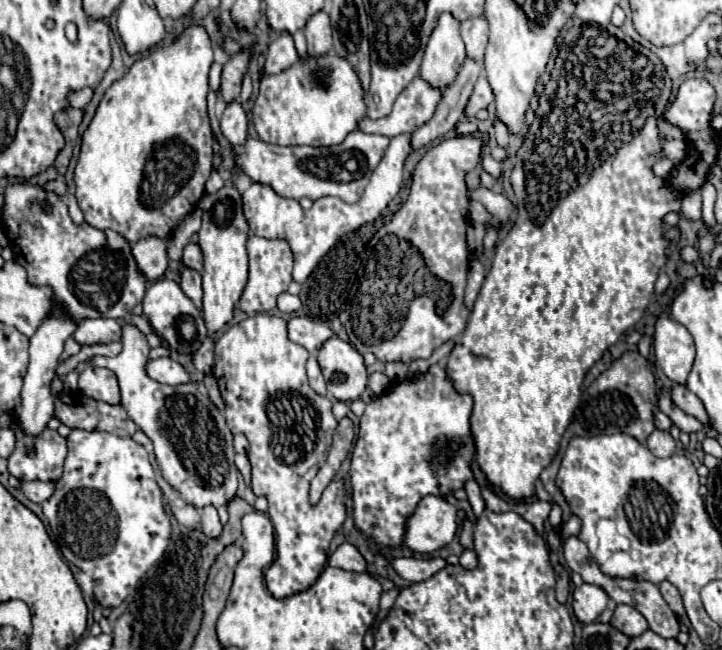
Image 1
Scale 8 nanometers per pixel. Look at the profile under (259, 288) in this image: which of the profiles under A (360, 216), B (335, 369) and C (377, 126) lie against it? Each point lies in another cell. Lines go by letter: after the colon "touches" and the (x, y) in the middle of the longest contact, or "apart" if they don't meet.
A: touches (285, 241)
B: apart
C: apart

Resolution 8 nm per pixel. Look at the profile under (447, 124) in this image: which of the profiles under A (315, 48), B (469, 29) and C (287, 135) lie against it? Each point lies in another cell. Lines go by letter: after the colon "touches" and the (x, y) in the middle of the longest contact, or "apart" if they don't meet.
A: apart
B: touches (474, 58)
C: apart

